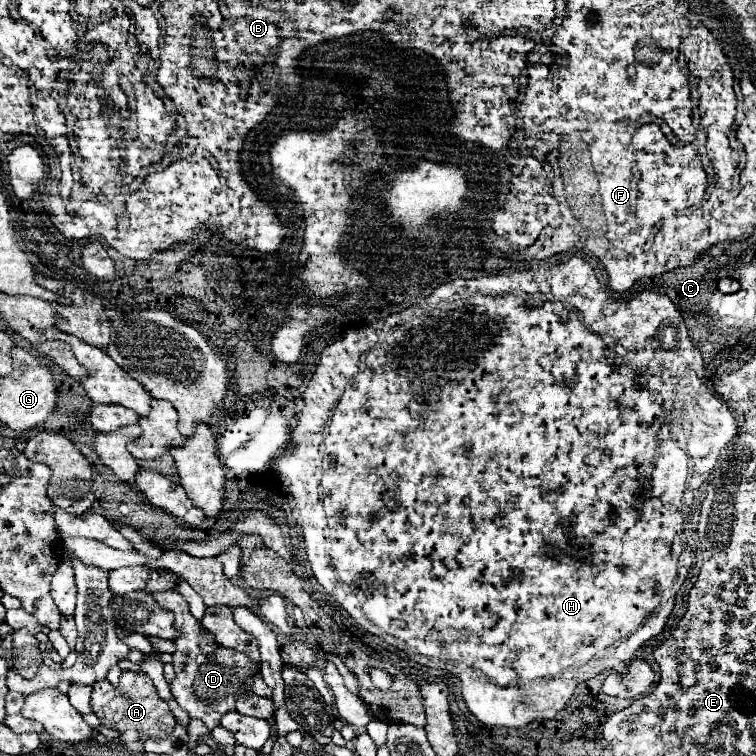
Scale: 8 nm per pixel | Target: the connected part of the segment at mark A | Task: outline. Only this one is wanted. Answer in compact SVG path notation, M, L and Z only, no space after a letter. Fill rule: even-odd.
M122 672L118 686L112 686L108 680L94 684L90 708L106 728L120 732L118 742L132 754L136 754L136 738L166 738L172 734L176 724L174 714L170 712L168 704L160 700L150 676L142 672Z

